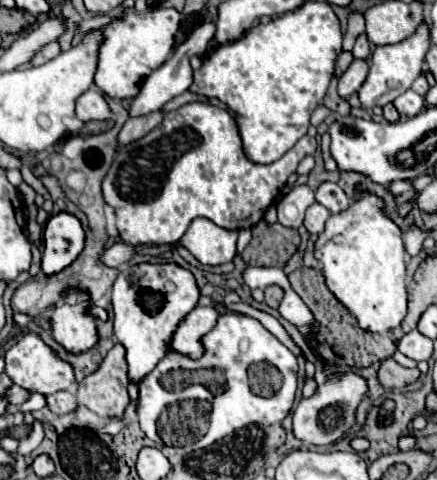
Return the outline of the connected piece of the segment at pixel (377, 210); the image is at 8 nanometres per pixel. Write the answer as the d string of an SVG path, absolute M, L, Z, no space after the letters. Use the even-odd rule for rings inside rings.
M356 189L356 201L340 213L330 215L326 221L326 229L332 229L332 237L324 241L324 245L316 245L316 259L322 263L322 271L326 277L328 289L336 295L336 299L358 319L358 325L366 331L374 333L386 333L402 323L406 317L406 249L402 241L402 231L400 227L386 215L384 211L384 201L368 193L364 189Z

